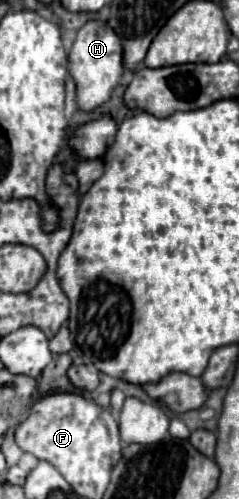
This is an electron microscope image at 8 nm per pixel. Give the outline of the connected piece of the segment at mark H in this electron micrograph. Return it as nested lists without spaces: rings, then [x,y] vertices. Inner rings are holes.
[[[92,20],[78,30],[78,36],[68,54],[68,72],[70,72],[70,80],[76,88],[74,102],[80,110],[90,112],[96,106],[102,106],[110,100],[112,88],[120,82],[120,78],[124,74],[124,66],[122,66],[120,38],[114,34],[114,30],[106,22]]]

